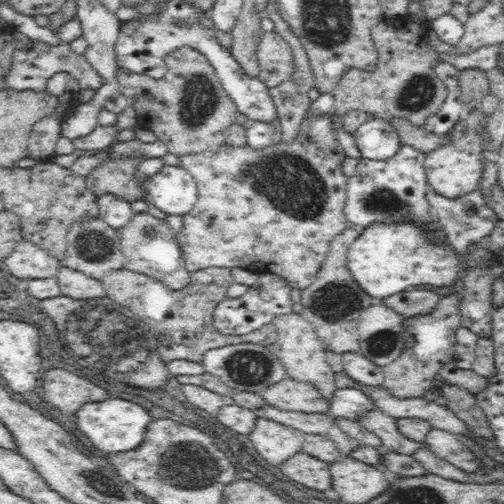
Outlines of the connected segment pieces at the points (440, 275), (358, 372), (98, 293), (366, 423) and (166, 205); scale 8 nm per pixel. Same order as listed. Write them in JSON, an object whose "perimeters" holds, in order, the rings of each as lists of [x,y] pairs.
{"perimeters":[[[[411,222],[404,224],[370,224],[349,245],[346,259],[348,270],[368,295],[388,298],[396,292],[408,291],[414,286],[429,286],[437,290],[452,286],[458,274],[466,271],[466,254],[459,257],[454,247],[434,246],[427,232]]],[[[359,352],[342,353],[343,373],[354,382],[362,383],[368,386],[380,386],[383,384],[384,371],[380,366],[362,356]]],[[[61,266],[56,274],[62,295],[76,300],[105,298],[106,290],[101,280],[96,280],[83,272]]],[[[377,409],[365,412],[359,421],[370,432],[381,438],[384,451],[413,455],[418,449],[427,446],[424,442],[416,442],[404,436],[397,427],[397,419]]],[[[165,165],[158,174],[144,182],[144,188],[153,205],[168,215],[187,215],[197,201],[197,184],[194,178],[178,165]]]]}

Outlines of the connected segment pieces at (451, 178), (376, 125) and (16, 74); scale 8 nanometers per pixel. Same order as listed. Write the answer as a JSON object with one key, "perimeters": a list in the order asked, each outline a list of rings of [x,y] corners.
{"perimeters":[[[[478,106],[471,109],[470,114],[459,122],[448,133],[446,144],[428,152],[425,157],[424,169],[428,184],[435,192],[449,199],[457,199],[480,188],[480,176],[484,171],[483,153],[488,150],[488,135],[486,135],[487,117]]],[[[370,118],[354,132],[356,147],[362,158],[388,160],[396,156],[402,142],[396,129],[384,120]]],[[[33,41],[28,44],[28,48],[20,48],[13,54],[10,71],[5,76],[7,88],[24,92],[24,90],[34,90],[35,92],[44,92],[47,90],[47,82],[58,72],[68,72],[80,85],[80,88],[91,88],[97,91],[104,86],[104,80],[94,70],[94,67],[87,61],[85,55],[79,55],[70,48],[70,45],[61,42],[57,46],[48,45],[43,41]]]]}

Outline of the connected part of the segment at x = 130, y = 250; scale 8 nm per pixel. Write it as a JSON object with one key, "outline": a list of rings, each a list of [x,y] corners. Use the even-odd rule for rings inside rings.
{"outline":[[[146,212],[138,213],[131,218],[127,225],[118,229],[117,232],[117,236],[120,234],[122,256],[126,258],[126,260],[123,260],[122,268],[154,277],[169,288],[183,288],[190,282],[190,273],[184,264],[184,258],[177,241],[177,232],[173,231],[167,222],[163,222]]]}

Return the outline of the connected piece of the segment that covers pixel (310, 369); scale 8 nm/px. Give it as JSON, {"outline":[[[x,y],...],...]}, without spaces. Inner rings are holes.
{"outline":[[[294,312],[277,316],[272,323],[277,330],[277,339],[267,347],[280,358],[289,379],[314,384],[322,396],[331,401],[333,391],[337,389],[334,385],[335,373],[326,361],[326,348],[312,323],[301,313]]]}

